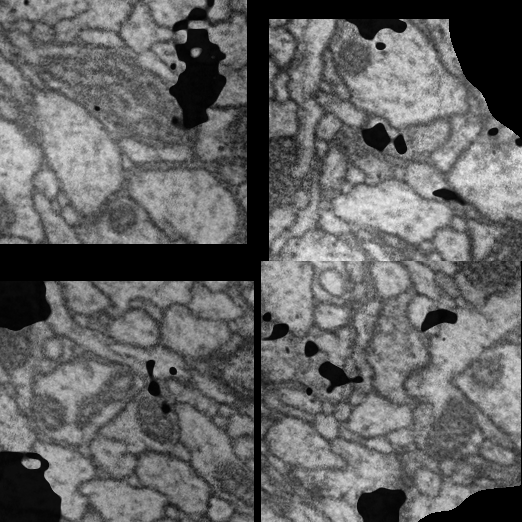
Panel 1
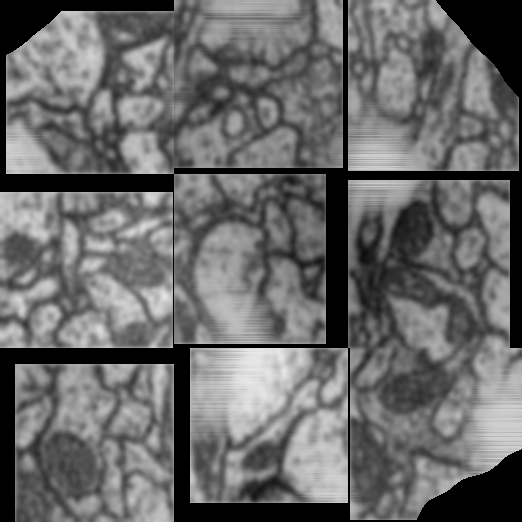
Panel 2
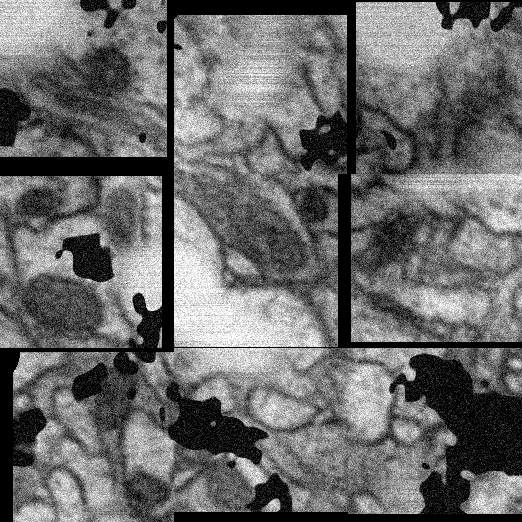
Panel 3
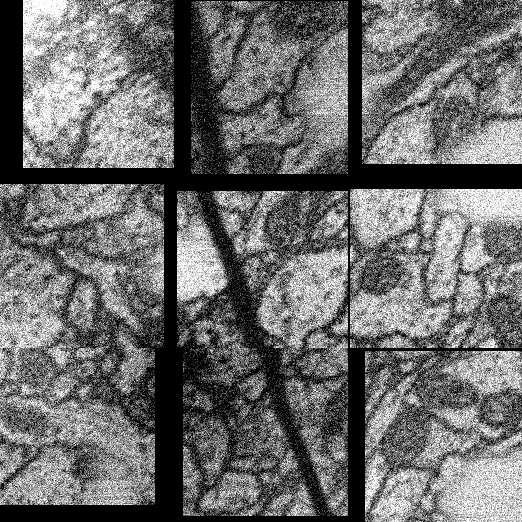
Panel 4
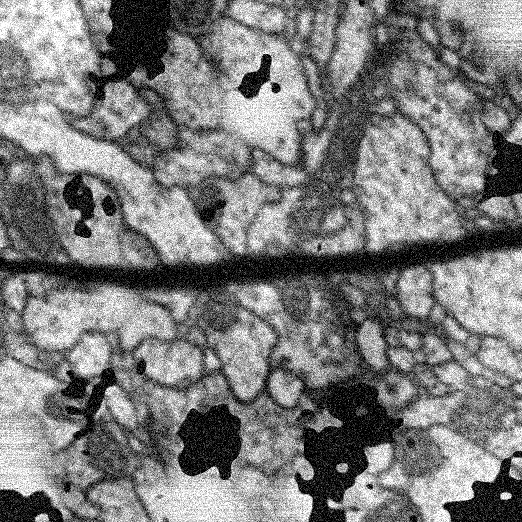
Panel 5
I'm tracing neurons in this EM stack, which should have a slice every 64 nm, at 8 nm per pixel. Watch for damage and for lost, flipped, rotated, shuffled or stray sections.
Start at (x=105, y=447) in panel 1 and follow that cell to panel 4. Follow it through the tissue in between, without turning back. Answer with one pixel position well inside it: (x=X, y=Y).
(x=449, y=473)

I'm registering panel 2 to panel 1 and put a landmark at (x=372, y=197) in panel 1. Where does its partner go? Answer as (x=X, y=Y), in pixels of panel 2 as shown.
(x=138, y=163)

